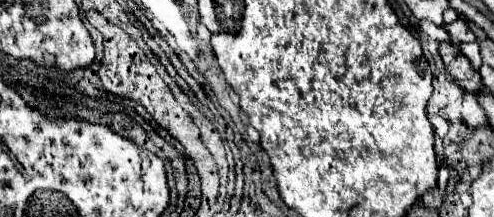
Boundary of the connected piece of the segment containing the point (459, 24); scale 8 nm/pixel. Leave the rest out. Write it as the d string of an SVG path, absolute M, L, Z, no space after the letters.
M455 20L451 24L443 24L441 26L447 34L455 36L459 42L473 42L475 40L475 34L469 30L469 26L463 22L463 20Z

